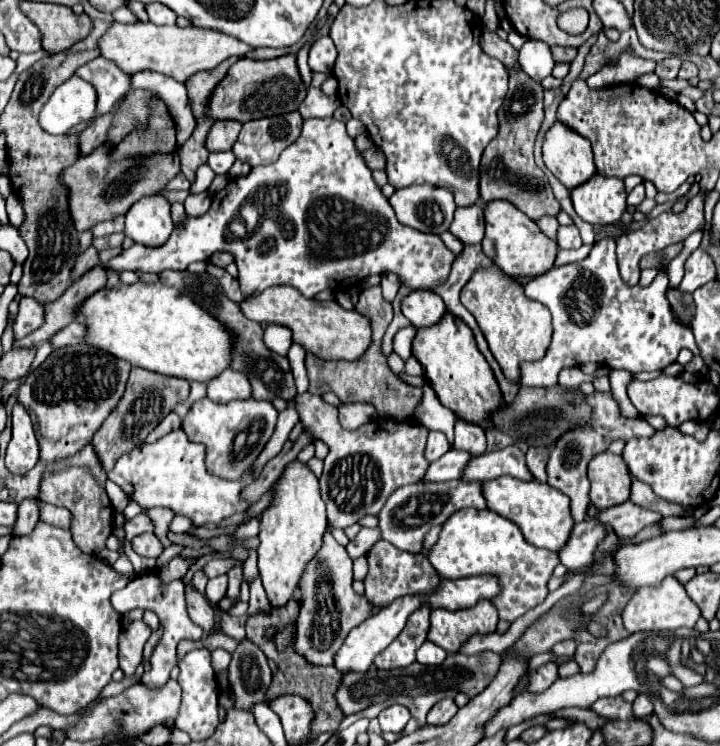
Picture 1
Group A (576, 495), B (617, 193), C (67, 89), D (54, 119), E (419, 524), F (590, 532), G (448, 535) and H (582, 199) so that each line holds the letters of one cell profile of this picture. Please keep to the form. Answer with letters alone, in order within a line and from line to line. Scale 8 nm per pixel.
A
B H
C D
E
F
G

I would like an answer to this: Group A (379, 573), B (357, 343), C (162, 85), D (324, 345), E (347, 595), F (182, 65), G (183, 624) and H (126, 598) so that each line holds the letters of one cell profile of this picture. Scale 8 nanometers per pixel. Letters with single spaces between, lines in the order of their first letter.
A
B D
C
E
F
G H

